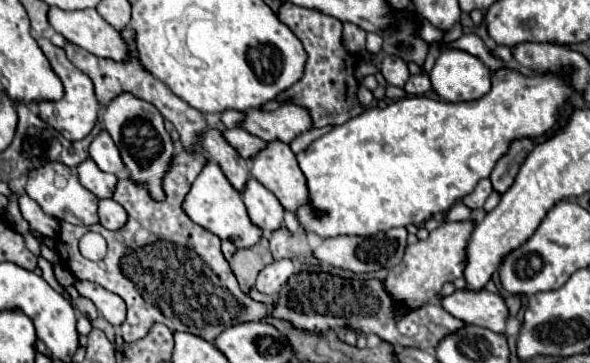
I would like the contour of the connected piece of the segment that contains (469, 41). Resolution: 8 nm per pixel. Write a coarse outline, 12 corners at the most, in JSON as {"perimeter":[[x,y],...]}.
{"perimeter":[[462,35],[452,47],[476,55],[492,71],[504,67],[492,59],[478,35]]}

